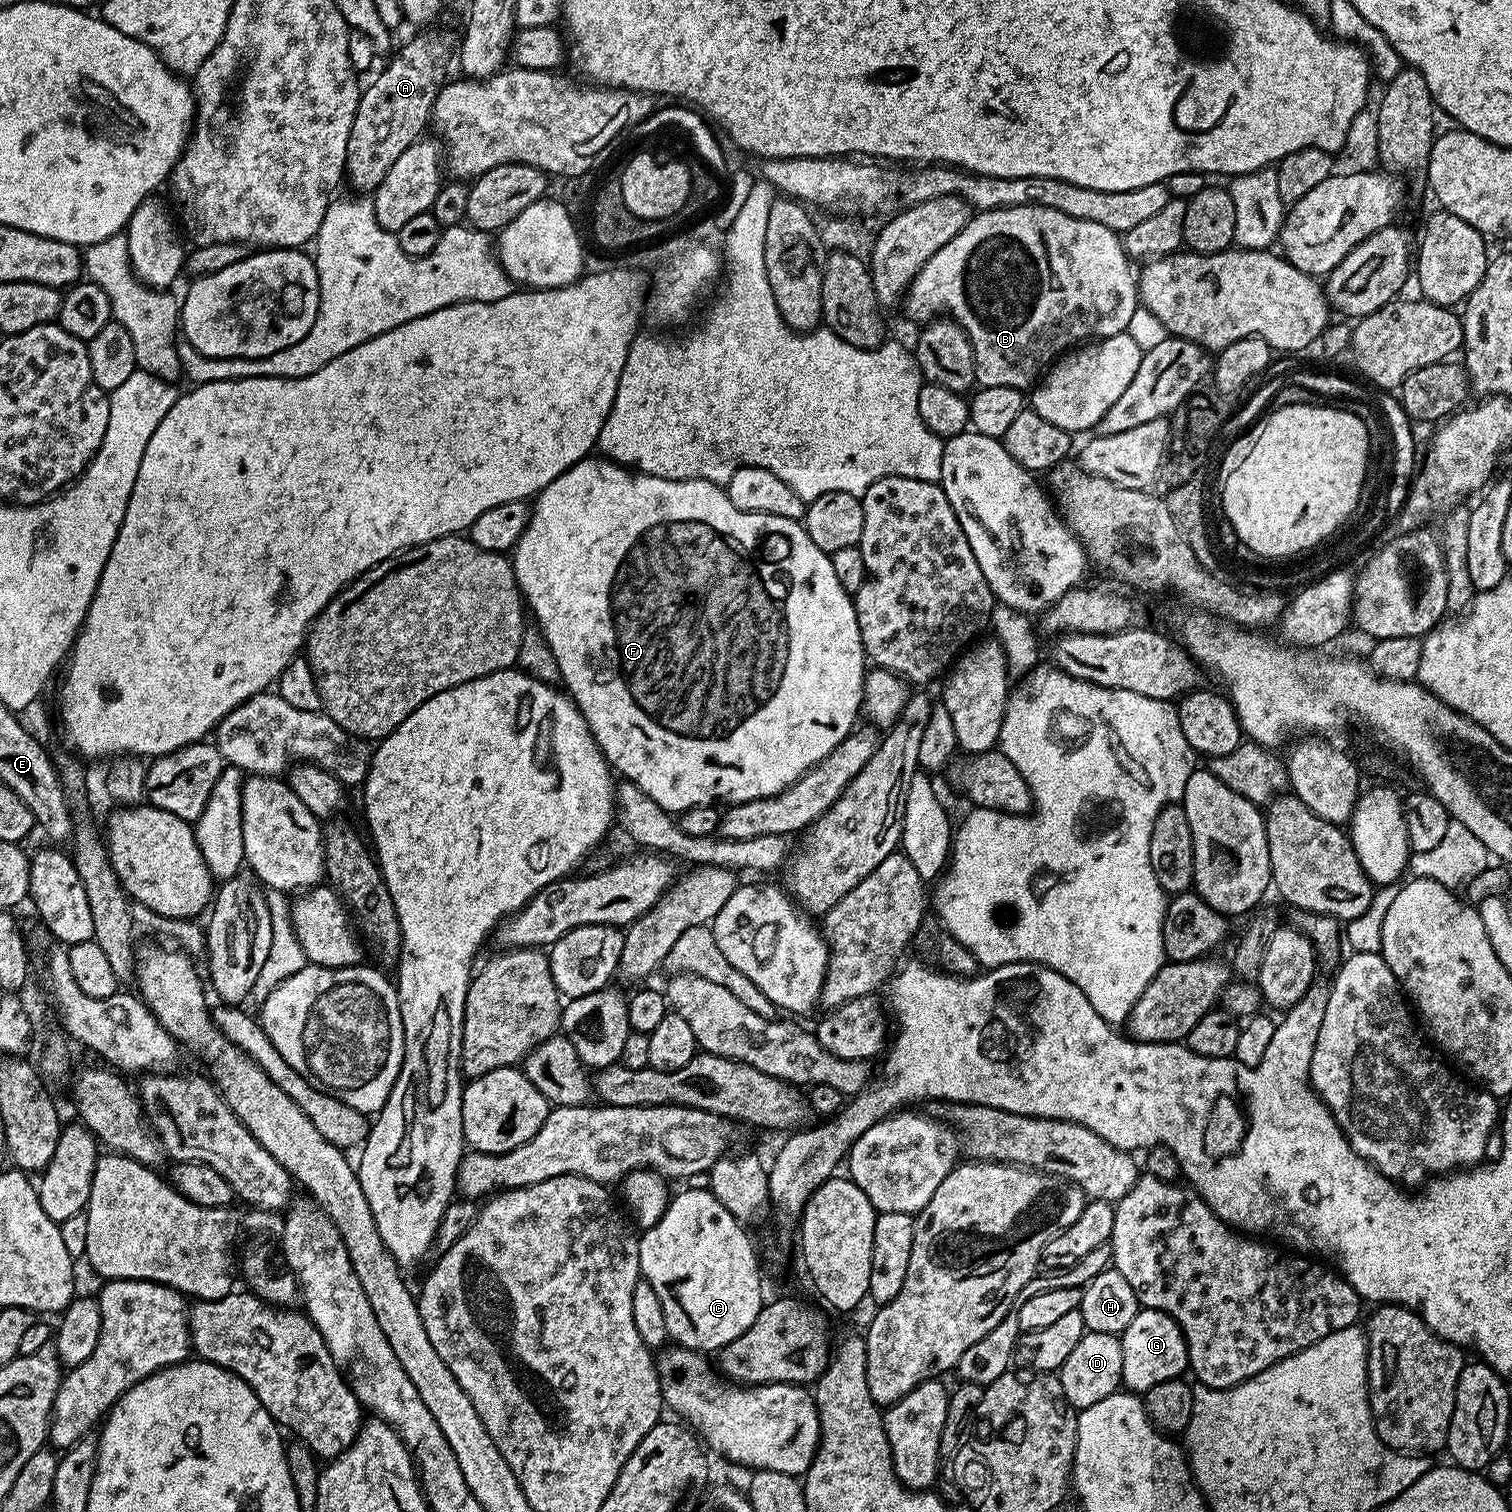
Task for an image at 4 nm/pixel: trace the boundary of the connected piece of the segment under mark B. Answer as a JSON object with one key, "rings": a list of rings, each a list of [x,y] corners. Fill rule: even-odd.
{"rings":[[[1046,206],[977,211],[918,270],[902,301],[902,308],[912,320],[927,322],[947,314],[962,326],[972,341],[979,387],[1010,386],[1021,390],[1031,389],[1045,369],[1069,350],[1097,338],[1126,333],[1137,307],[1134,264],[1125,254],[1124,241],[1118,233],[1098,222],[1070,218],[1070,214]]]}

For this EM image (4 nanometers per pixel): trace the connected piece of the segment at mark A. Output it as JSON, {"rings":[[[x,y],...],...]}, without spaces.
{"rings":[[[424,30],[413,38],[409,44],[404,44],[400,49],[395,49],[396,57],[381,70],[376,76],[376,81],[372,85],[365,87],[360,93],[358,110],[354,114],[354,122],[350,126],[350,138],[348,139],[348,149],[346,150],[346,162],[344,170],[347,183],[352,183],[357,193],[372,194],[386,178],[386,170],[398,162],[402,150],[406,150],[410,145],[425,135],[424,127],[429,127],[432,118],[432,107],[438,98],[440,89],[446,83],[444,75],[448,72],[448,59],[453,59],[454,44],[451,44],[440,32],[430,32]]]}

